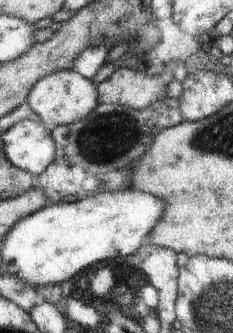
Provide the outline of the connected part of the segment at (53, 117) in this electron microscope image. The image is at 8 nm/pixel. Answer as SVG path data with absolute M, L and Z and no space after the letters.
M74 69L65 70L52 73L46 79L40 80L32 91L28 104L52 130L55 127L65 127L87 119L100 106L100 90L99 86L84 74Z

